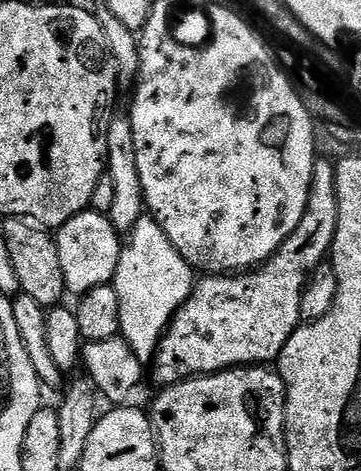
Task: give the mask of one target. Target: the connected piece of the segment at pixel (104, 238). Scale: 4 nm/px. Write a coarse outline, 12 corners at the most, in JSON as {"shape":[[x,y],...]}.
{"shape":[[92,208],[55,237],[65,288],[112,283],[123,238]]}

